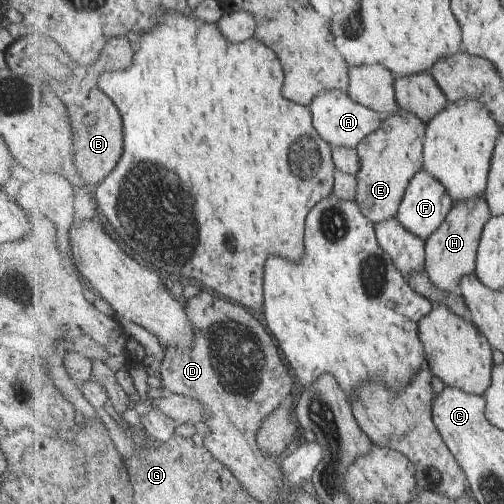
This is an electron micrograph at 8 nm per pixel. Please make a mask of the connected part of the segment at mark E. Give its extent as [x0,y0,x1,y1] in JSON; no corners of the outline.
[355,109,428,224]

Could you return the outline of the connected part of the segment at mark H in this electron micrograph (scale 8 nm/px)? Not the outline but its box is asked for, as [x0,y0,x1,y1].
[426,193,493,291]

